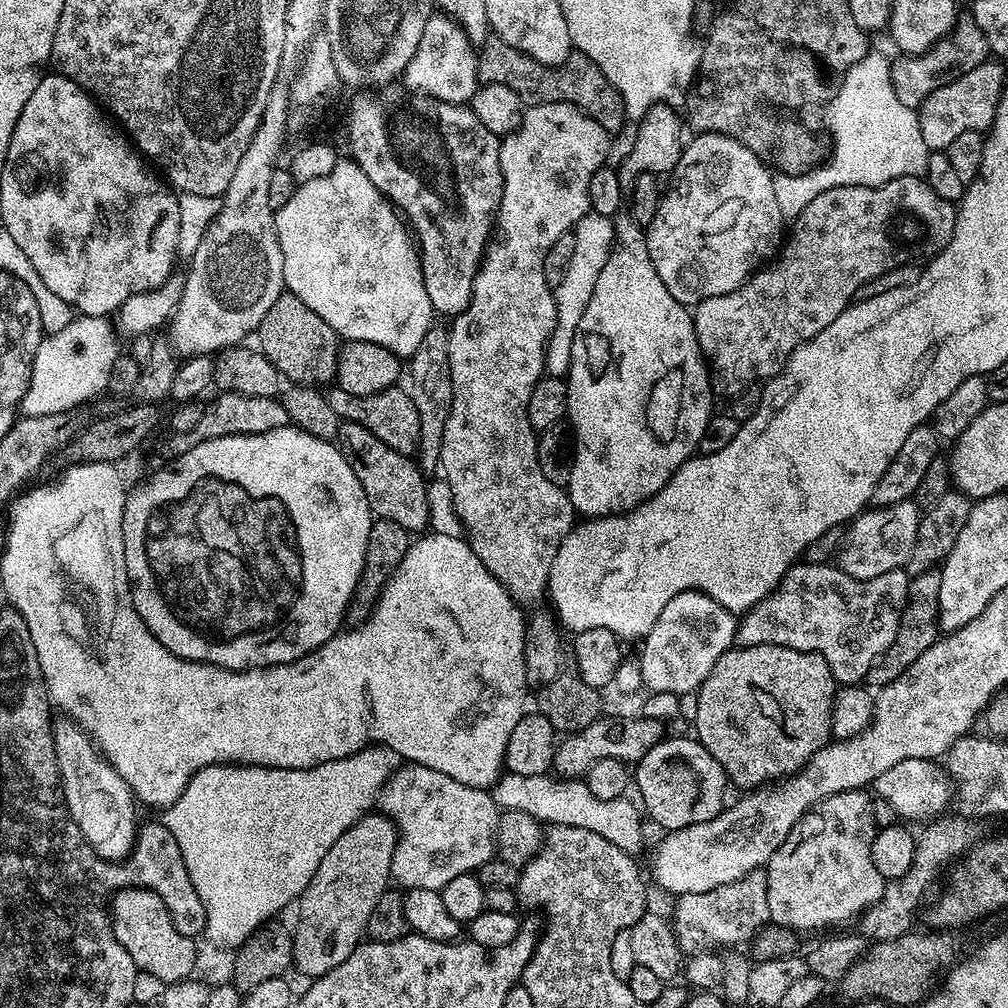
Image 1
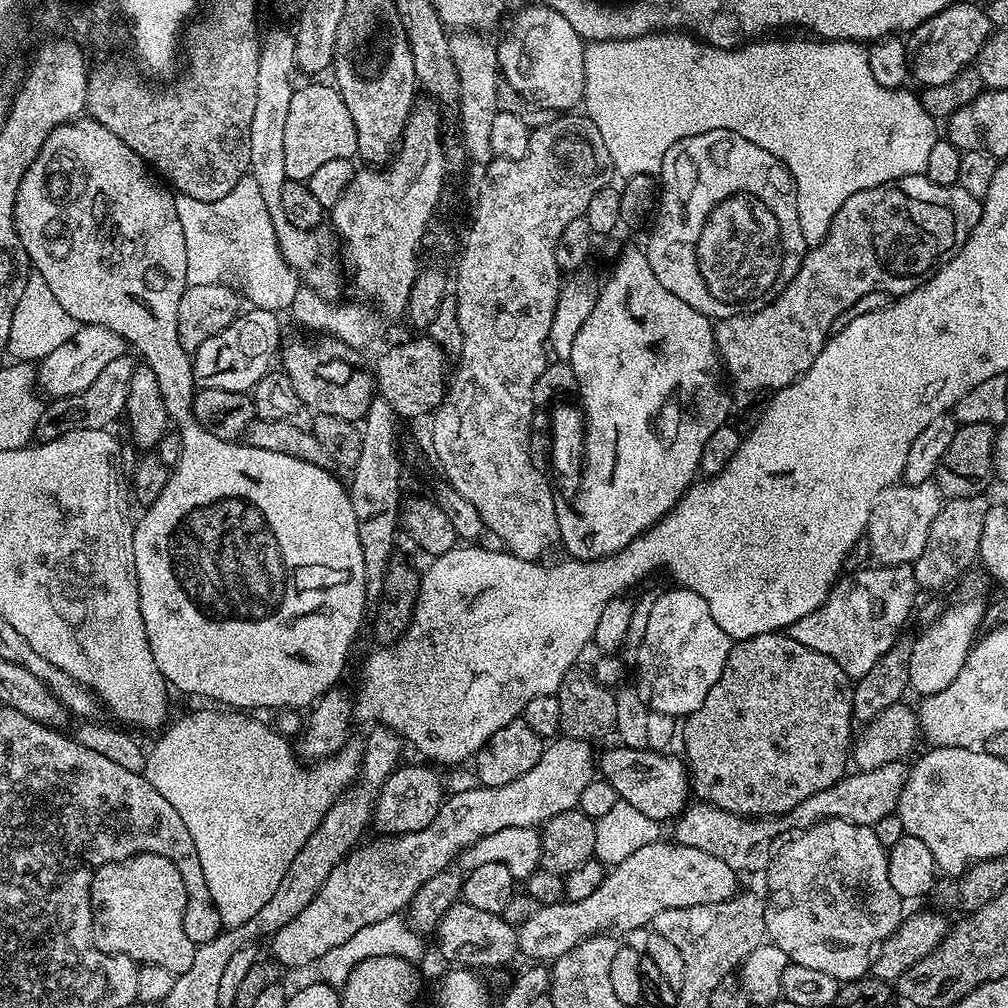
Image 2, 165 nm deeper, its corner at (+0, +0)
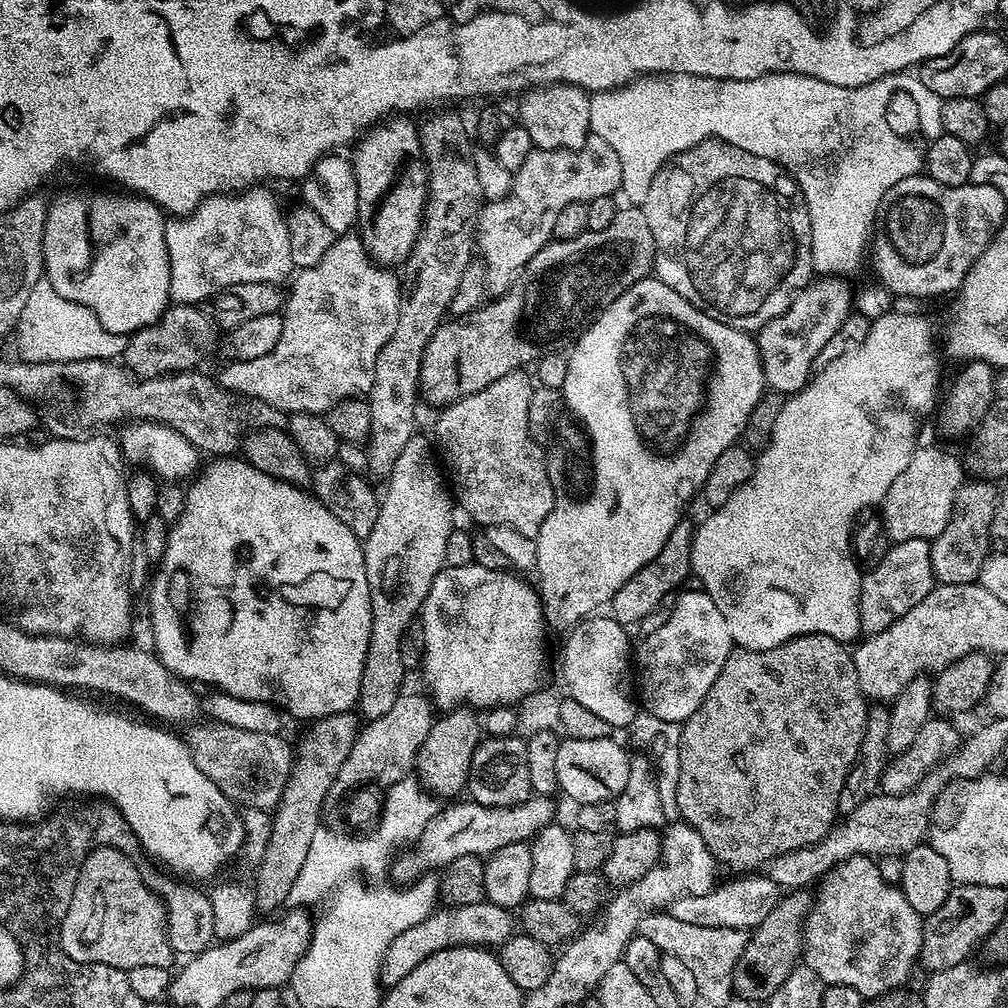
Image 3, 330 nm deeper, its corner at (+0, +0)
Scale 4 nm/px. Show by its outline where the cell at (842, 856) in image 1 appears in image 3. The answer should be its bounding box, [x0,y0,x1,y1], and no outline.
[802,856,925,998]

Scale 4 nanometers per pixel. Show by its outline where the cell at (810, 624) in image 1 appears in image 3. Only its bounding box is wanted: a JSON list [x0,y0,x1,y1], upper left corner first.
[860,538,936,637]

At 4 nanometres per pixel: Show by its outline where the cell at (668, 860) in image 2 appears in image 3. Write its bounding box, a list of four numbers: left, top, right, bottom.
[670,874,782,930]

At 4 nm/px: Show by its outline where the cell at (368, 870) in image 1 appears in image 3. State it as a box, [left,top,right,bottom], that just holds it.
[415,706,482,798]

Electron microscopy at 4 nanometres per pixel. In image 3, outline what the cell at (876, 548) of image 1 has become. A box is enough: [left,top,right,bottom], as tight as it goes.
[883,446,966,542]

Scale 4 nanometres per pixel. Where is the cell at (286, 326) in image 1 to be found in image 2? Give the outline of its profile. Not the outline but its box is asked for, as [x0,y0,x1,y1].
[278,338,374,422]

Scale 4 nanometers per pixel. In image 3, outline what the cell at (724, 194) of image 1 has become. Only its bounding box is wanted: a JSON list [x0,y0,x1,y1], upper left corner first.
[642,138,814,330]

